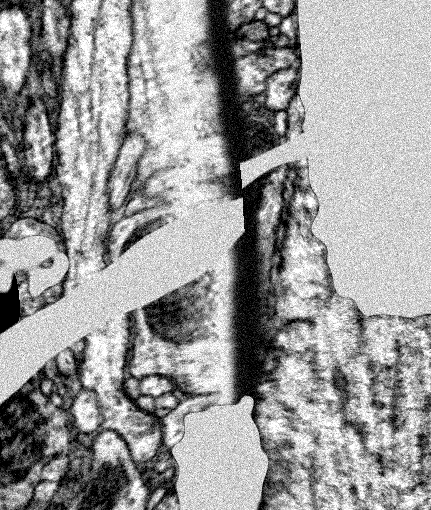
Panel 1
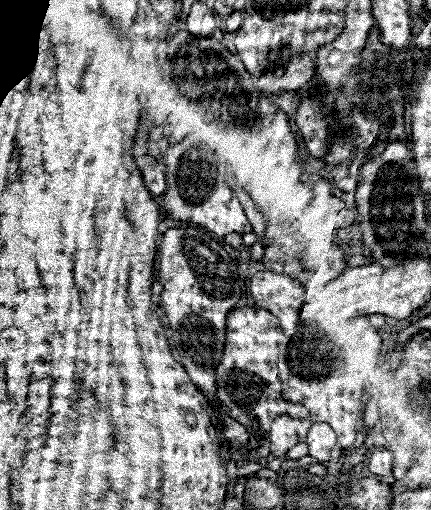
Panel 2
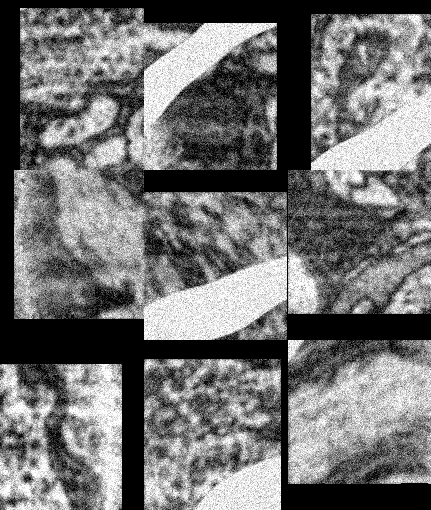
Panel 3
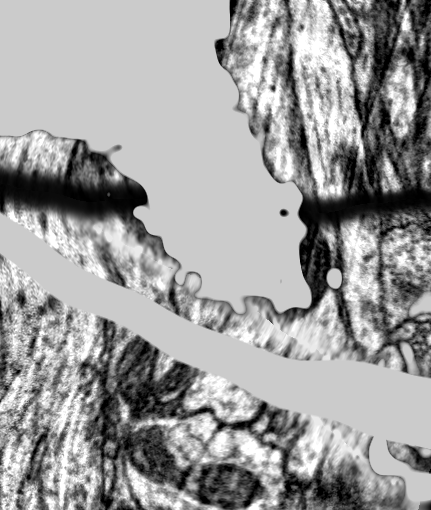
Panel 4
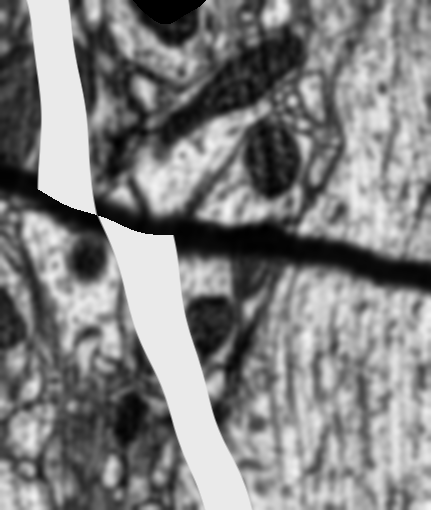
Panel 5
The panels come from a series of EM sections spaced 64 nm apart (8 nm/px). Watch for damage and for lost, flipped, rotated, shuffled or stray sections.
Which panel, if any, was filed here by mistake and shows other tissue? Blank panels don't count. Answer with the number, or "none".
3

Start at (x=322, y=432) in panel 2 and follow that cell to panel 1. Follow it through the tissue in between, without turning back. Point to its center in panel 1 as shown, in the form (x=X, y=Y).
(x=152, y=386)

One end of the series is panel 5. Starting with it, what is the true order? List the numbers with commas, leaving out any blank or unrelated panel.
5, 2, 4, 1

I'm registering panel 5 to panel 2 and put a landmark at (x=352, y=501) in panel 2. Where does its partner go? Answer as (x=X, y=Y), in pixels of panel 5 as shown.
(x=51, y=431)

